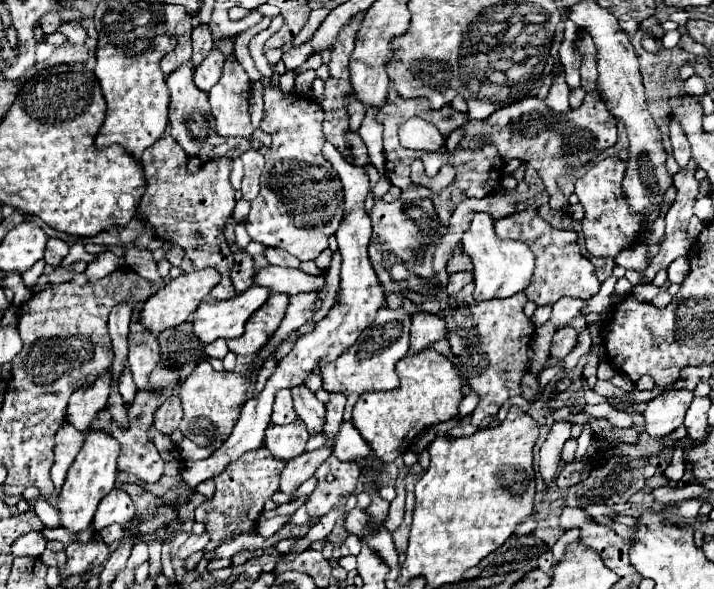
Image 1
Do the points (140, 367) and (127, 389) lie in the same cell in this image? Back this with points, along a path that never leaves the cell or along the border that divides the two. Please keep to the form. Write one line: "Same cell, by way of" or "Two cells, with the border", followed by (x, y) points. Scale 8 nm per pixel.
Two cells, with the border (127, 363), (130, 366), (132, 381), (135, 383), (136, 389), (138, 391)

